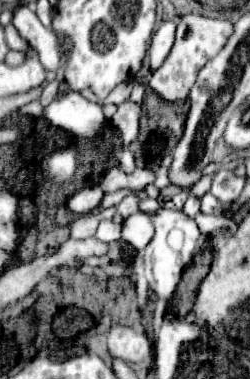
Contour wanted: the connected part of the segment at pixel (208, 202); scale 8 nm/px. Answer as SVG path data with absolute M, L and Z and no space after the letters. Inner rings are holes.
M207 192L201 198L201 212L203 214L221 214L223 212L223 206L221 206L221 202L211 192Z

